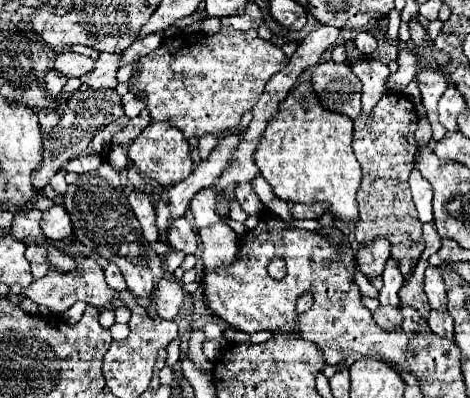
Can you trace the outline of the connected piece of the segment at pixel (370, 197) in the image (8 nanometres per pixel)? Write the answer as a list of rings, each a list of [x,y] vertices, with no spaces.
[[[385,94],[373,109],[372,116],[366,113],[355,119],[355,157],[361,163],[363,179],[357,191],[359,221],[355,225],[357,243],[365,247],[377,237],[385,237],[391,243],[391,257],[399,261],[401,273],[407,277],[423,251],[421,221],[415,213],[411,191],[407,185],[409,173],[415,167],[417,141],[413,137],[418,118],[412,102],[402,94]]]

